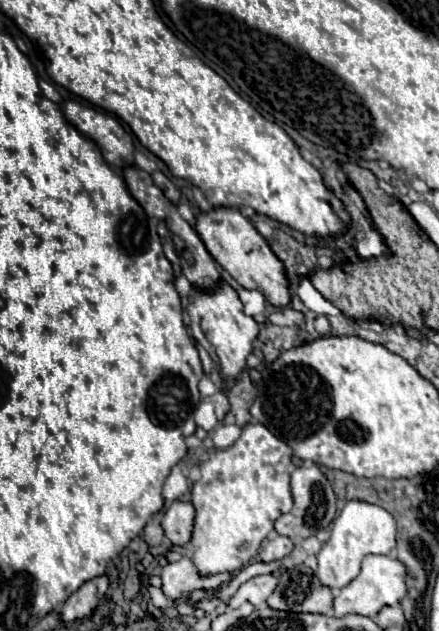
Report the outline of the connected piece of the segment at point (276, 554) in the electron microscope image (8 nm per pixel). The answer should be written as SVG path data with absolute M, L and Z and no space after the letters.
M274 537L270 541L264 543L264 547L260 549L260 559L262 561L276 561L276 559L284 559L286 555L290 555L290 551L294 549L294 543L288 537Z

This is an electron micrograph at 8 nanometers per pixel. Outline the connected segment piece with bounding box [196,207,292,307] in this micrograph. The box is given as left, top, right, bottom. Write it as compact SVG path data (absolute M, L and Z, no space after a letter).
M218 207L208 213L200 213L196 217L196 231L204 241L206 249L214 257L214 261L228 271L242 287L260 291L266 301L274 307L288 307L290 297L290 279L286 277L284 263L274 255L266 239L254 229L250 219L246 219L238 209Z

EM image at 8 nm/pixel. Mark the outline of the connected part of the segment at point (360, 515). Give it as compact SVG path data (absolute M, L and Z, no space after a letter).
M348 501L340 515L334 519L334 527L330 533L330 539L322 545L318 553L318 571L316 577L322 585L330 589L342 589L346 587L360 571L360 561L368 553L388 555L396 547L396 521L394 517L372 503L364 501Z

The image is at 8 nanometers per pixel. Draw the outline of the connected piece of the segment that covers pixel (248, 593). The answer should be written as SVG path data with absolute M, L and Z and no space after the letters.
M258 575L258 577L246 581L238 589L236 595L240 597L240 605L244 601L250 601L252 605L260 605L260 603L264 603L272 595L276 585L278 585L278 579L274 575Z

